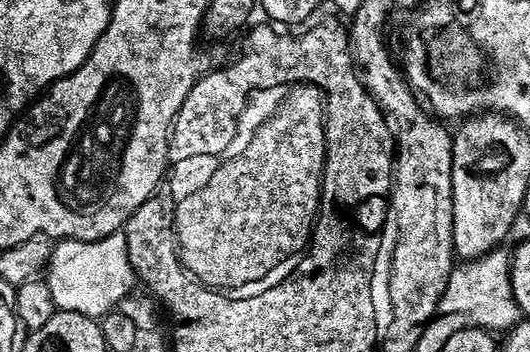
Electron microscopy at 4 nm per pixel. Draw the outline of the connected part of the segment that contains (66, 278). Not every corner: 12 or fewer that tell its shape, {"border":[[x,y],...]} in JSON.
{"border":[[122,232],[62,238],[55,309],[101,318],[135,287]]}

